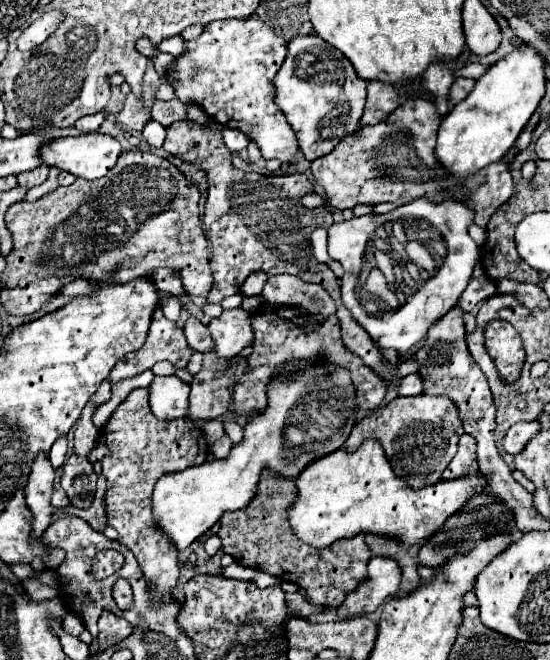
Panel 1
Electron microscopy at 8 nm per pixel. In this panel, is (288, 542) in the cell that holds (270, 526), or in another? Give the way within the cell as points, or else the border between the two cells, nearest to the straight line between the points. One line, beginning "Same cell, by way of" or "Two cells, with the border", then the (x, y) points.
Same cell, by way of (279, 534)

